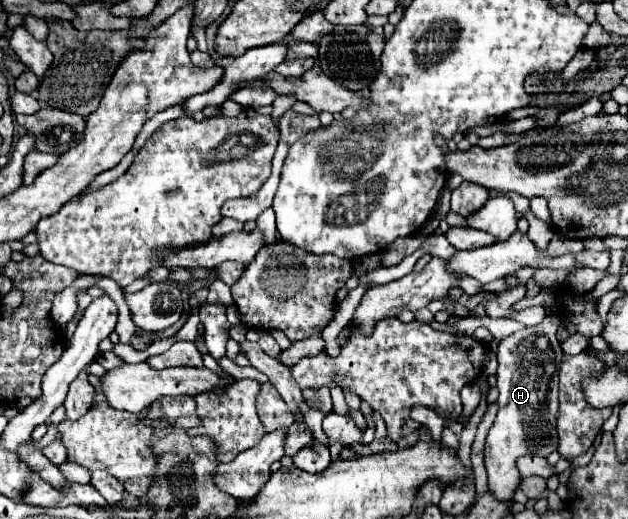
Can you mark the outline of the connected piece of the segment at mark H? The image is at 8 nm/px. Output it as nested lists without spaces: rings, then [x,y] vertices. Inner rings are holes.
[[[545,317],[539,325],[525,327],[497,345],[497,417],[489,429],[485,441],[485,467],[489,475],[489,489],[501,501],[513,497],[513,491],[521,483],[521,475],[515,467],[521,455],[541,455],[547,457],[557,451],[557,383],[559,367],[563,361],[563,349],[557,341],[559,317]]]

